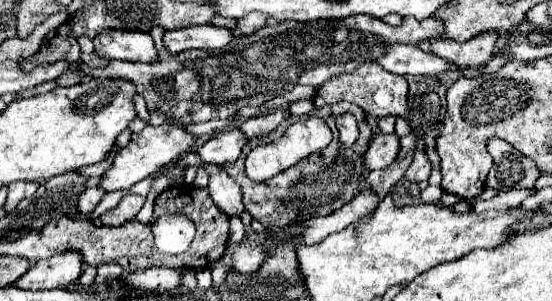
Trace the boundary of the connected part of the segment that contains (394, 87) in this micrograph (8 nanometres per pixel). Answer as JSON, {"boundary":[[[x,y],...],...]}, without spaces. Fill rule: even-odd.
{"boundary":[[[366,62],[362,66],[358,66],[352,74],[340,74],[332,80],[328,80],[326,84],[322,84],[316,90],[314,96],[314,106],[322,108],[324,104],[334,104],[334,102],[352,102],[356,106],[360,106],[366,116],[390,116],[390,112],[394,116],[408,116],[408,104],[406,104],[406,94],[408,94],[408,82],[404,76],[394,76],[390,72],[386,72],[378,62]]]}

